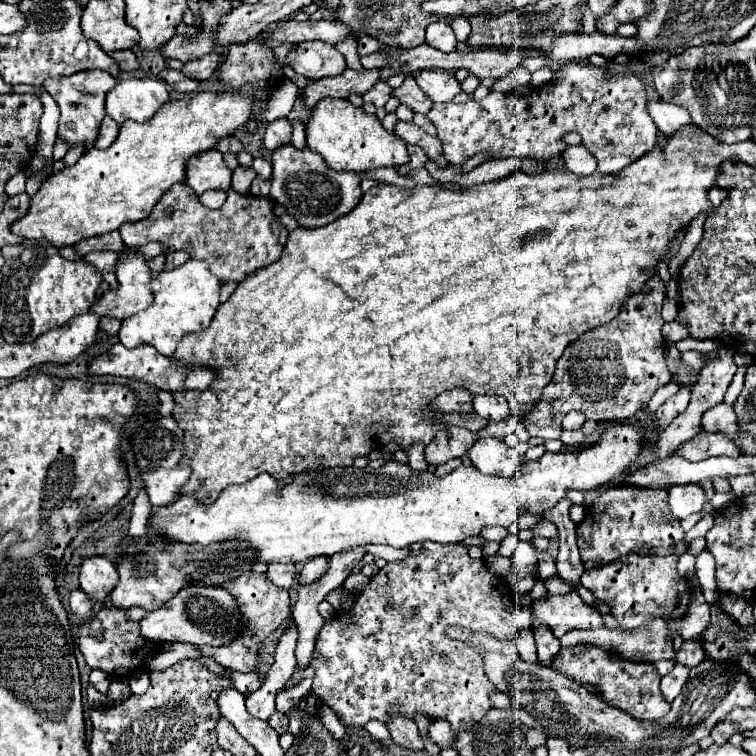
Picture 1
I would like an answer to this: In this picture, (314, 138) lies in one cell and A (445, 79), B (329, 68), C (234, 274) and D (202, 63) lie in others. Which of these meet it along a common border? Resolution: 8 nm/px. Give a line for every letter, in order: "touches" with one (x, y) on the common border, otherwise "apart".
A: apart
B: apart
C: apart
D: apart

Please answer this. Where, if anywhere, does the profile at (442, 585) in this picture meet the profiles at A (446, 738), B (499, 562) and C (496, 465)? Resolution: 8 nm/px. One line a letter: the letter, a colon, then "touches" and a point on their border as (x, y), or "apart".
A: touches (446, 722)
B: touches (492, 571)
C: apart

